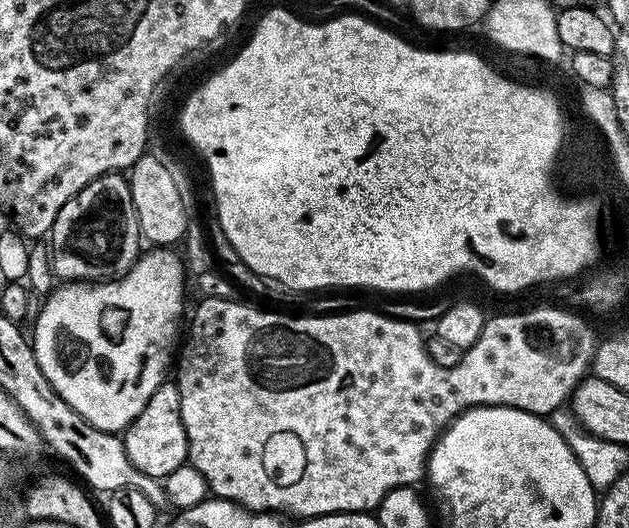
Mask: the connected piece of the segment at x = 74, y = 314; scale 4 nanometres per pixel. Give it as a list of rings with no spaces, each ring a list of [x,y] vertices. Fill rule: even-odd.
[[[174,250],[163,252],[166,253],[162,256],[162,284],[66,282],[61,286],[55,287],[54,291],[41,301],[38,308],[38,317],[32,322],[32,328],[34,328],[34,336],[32,332],[34,353],[36,354],[36,362],[40,362],[40,370],[44,374],[44,378],[48,378],[52,390],[56,390],[56,394],[60,394],[60,398],[64,398],[64,402],[68,402],[68,406],[72,406],[72,410],[76,410],[76,414],[80,414],[80,418],[92,422],[92,426],[96,426],[96,430],[104,430],[105,432],[113,432],[115,434],[125,433],[126,428],[144,410],[148,398],[152,398],[152,394],[156,394],[158,387],[167,379],[166,371],[169,368],[171,371],[172,361],[175,359],[176,349],[180,344],[177,320],[182,316],[182,303],[186,300],[186,276],[188,277],[188,272],[184,267],[183,257],[179,253],[177,256]]]

